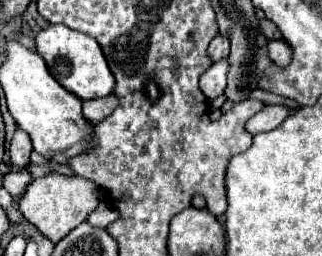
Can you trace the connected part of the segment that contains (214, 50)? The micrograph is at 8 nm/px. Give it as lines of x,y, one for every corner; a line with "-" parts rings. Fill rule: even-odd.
221,33
215,35
213,41
209,43
209,55
211,55
213,61
219,61
219,59
227,57
229,55
229,39

